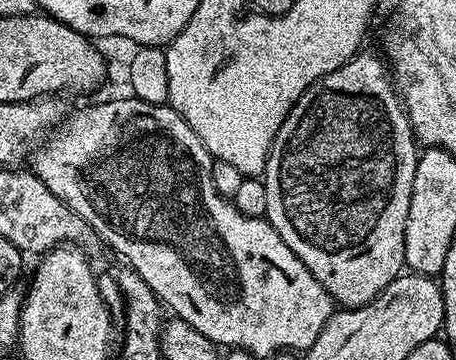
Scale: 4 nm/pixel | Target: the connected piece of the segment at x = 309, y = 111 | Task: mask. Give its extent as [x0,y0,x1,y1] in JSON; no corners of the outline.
[263,51,419,307]

